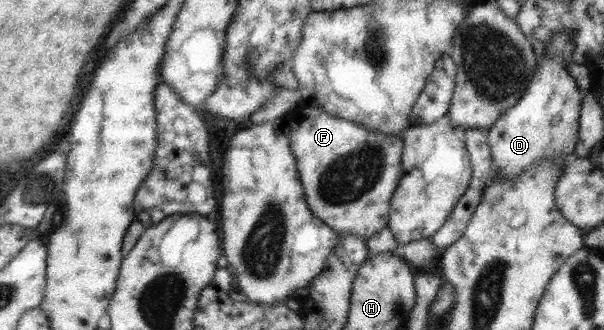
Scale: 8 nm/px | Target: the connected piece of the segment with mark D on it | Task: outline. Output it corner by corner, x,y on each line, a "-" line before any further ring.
556,30
545,45
547,55
543,55
543,63
534,70
523,96
485,131
493,157
494,177
516,178
539,159
574,154
583,90
565,69
565,64
572,62
575,48
572,30

